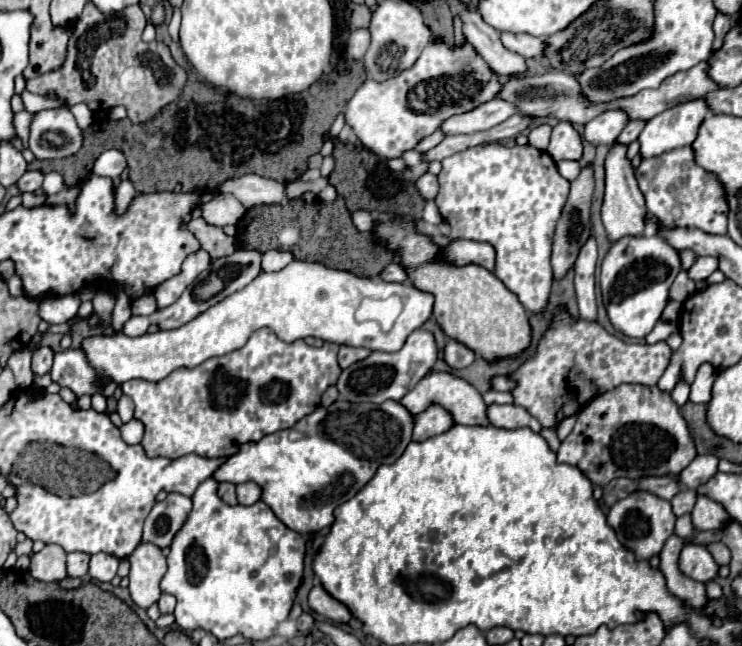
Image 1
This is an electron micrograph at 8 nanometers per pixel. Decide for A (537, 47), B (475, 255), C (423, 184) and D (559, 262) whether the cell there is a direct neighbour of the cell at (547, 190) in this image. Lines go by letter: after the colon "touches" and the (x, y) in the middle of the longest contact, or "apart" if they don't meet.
A: apart
B: touches (486, 243)
C: touches (438, 187)
D: touches (554, 231)

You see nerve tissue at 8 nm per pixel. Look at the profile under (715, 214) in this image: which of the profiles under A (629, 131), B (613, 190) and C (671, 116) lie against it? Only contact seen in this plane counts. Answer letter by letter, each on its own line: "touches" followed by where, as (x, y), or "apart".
A: apart
B: touches (640, 191)
C: touches (667, 151)

